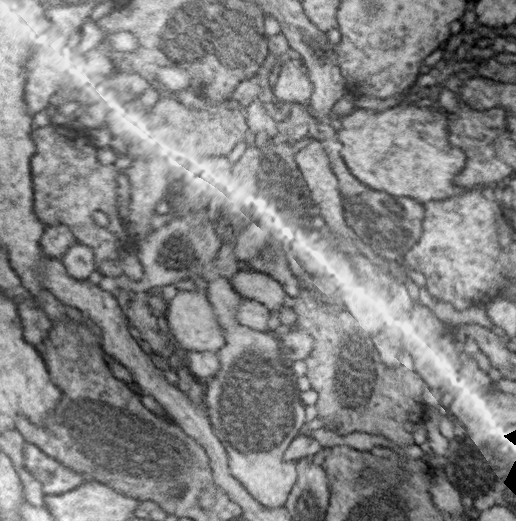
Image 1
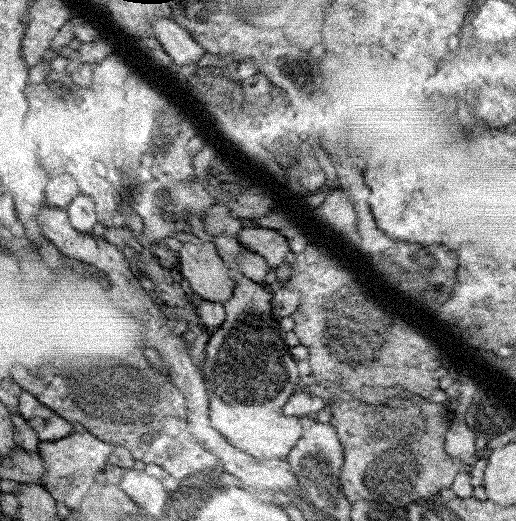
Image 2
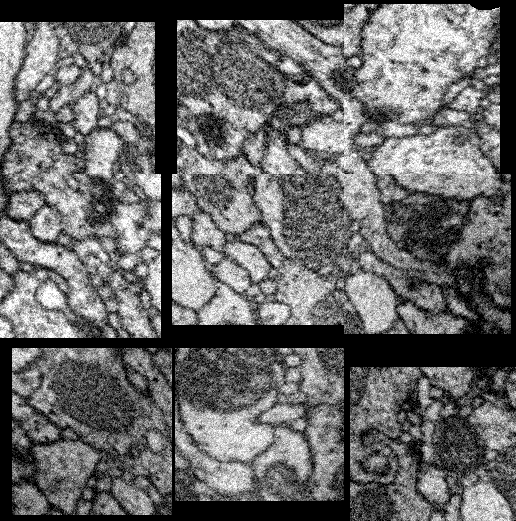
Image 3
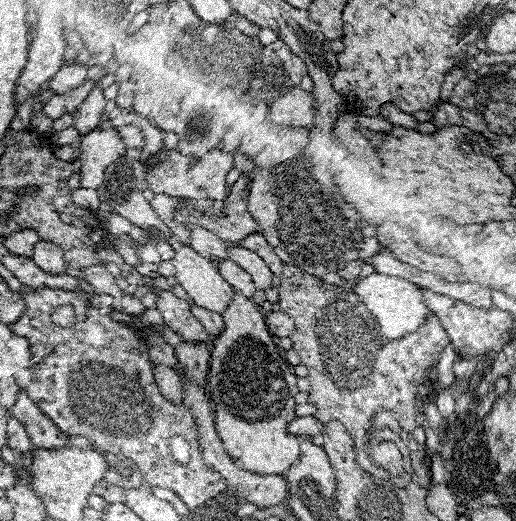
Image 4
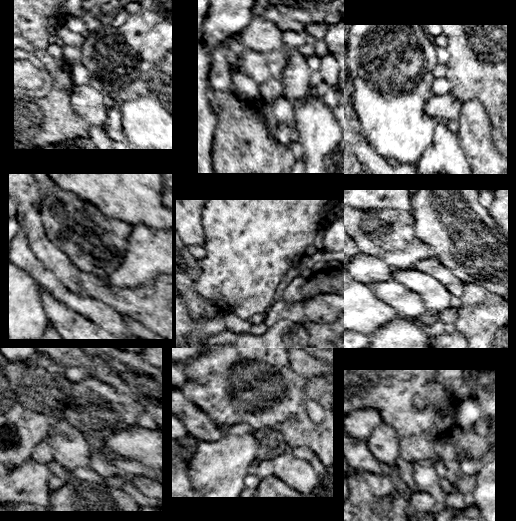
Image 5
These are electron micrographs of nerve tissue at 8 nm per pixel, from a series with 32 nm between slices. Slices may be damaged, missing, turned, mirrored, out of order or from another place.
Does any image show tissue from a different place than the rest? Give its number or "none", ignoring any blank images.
none

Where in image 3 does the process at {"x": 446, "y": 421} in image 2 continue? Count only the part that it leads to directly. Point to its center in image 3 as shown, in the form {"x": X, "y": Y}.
{"x": 365, "y": 512}

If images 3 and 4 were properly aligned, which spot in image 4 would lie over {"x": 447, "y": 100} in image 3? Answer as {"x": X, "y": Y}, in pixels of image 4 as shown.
{"x": 445, "y": 92}

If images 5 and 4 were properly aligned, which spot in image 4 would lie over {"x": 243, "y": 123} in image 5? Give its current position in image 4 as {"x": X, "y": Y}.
{"x": 29, "y": 150}

